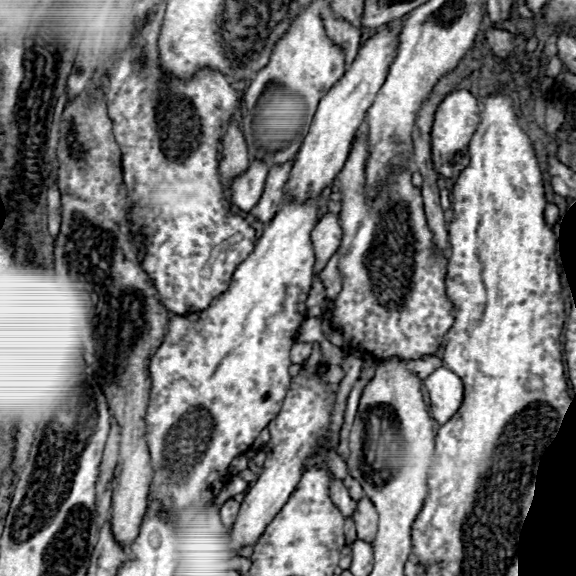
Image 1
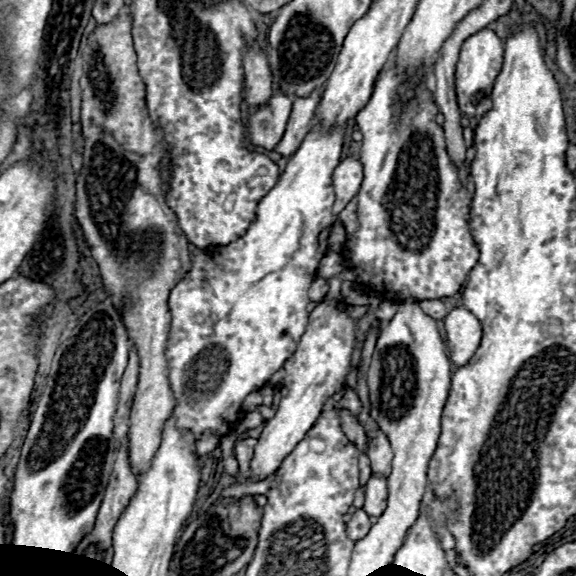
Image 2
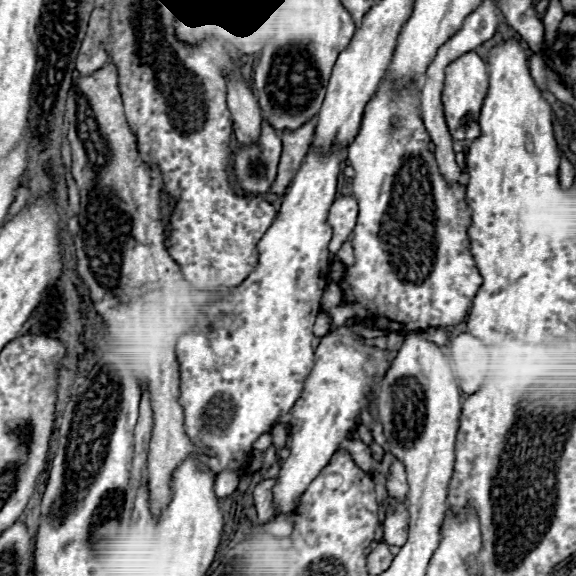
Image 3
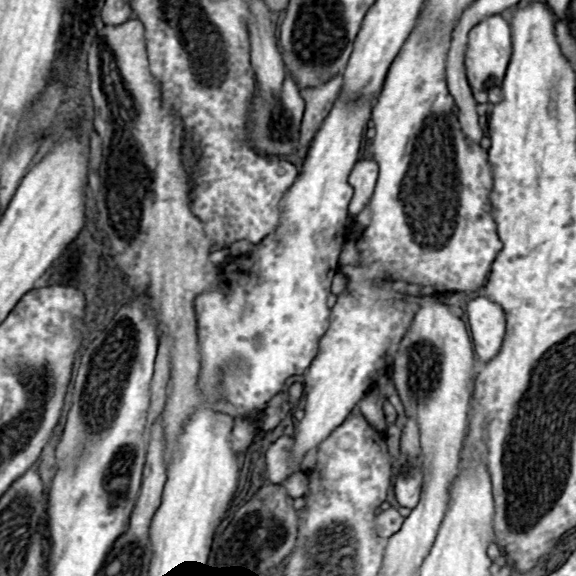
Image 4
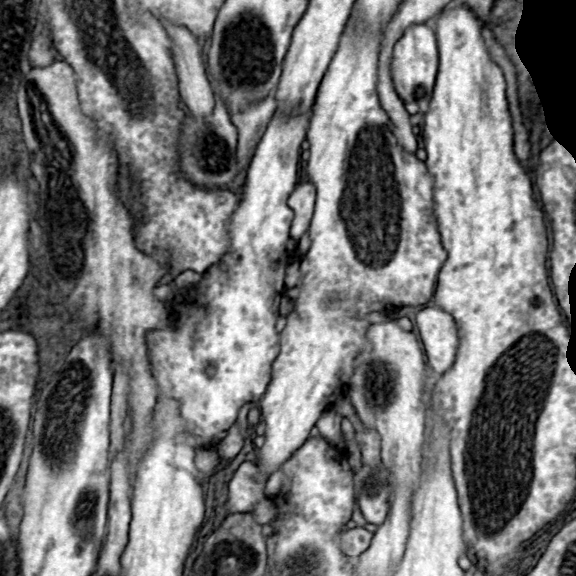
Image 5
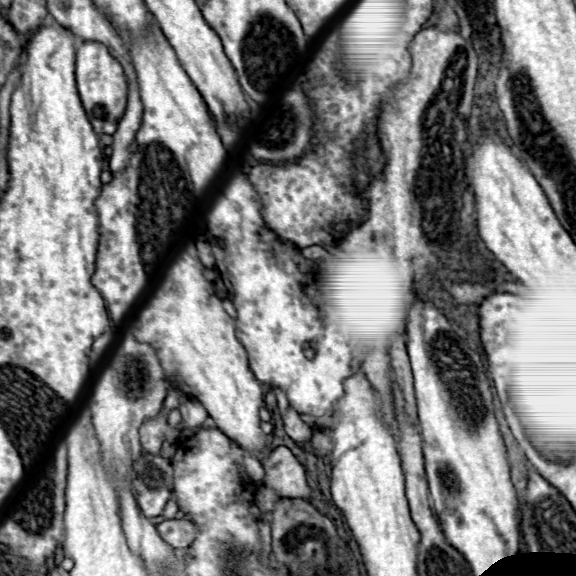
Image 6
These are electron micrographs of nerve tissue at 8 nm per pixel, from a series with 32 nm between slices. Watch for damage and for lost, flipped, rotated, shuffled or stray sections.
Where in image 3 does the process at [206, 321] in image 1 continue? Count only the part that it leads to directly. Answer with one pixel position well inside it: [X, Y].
[244, 364]

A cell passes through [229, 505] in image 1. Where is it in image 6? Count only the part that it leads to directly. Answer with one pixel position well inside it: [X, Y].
[284, 475]

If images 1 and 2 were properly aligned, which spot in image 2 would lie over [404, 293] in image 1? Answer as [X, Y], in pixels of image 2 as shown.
[424, 233]

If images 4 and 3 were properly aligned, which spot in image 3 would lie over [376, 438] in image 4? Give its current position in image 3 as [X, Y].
[363, 477]

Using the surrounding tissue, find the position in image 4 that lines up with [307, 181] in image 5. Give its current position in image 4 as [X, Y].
[369, 160]

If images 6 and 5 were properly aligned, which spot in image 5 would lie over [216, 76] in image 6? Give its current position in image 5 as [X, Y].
[302, 64]

